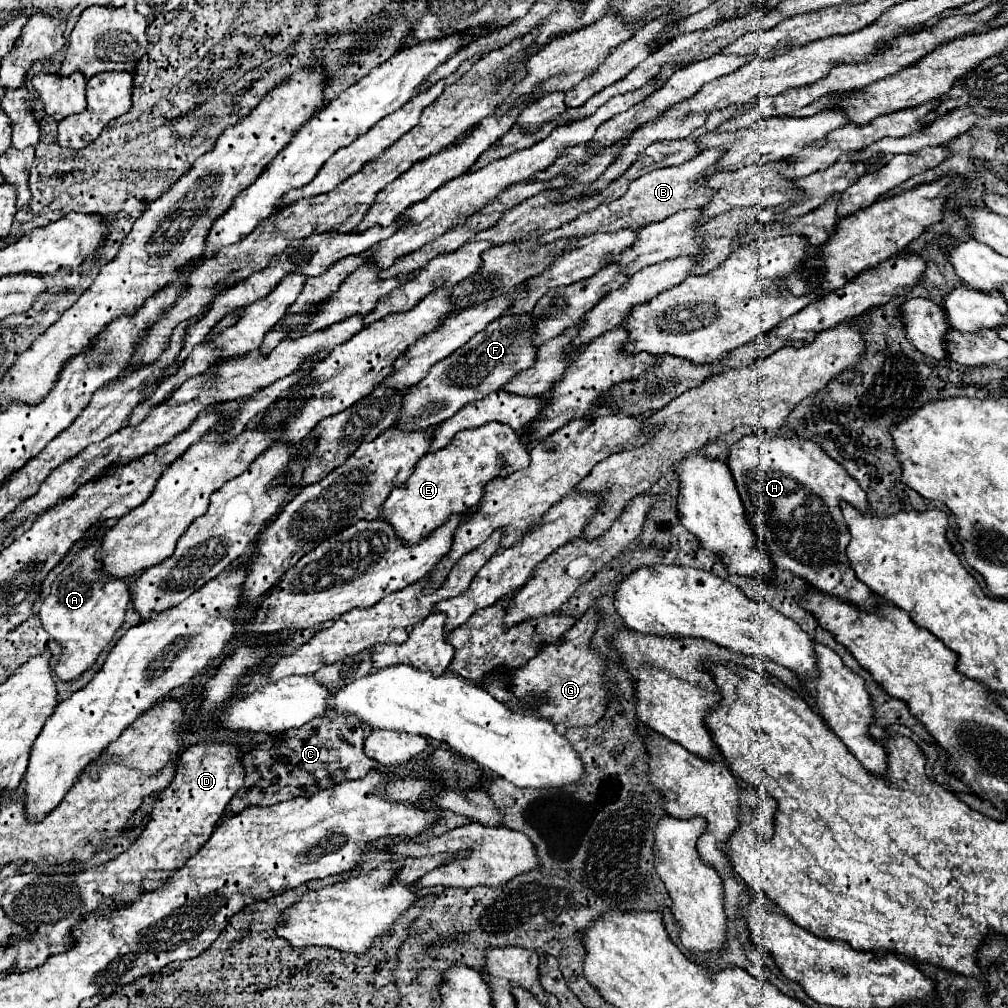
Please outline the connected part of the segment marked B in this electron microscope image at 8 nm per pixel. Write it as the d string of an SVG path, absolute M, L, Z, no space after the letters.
M713 147L713 149L705 149L701 151L695 159L677 165L677 167L665 167L665 169L657 169L651 171L639 179L635 179L627 193L621 195L619 199L611 201L611 203L603 203L599 207L595 207L593 211L581 213L577 219L551 229L547 233L541 235L541 243L549 243L561 237L585 237L591 235L593 231L617 231L621 227L645 227L653 221L661 221L681 209L695 209L695 207L703 207L705 203L709 203L713 199L713 189L709 189L705 185L705 181L709 179L707 171L723 157L725 147Z

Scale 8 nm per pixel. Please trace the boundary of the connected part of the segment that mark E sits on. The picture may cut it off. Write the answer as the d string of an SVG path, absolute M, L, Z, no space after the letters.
M491 421L477 429L459 431L445 449L427 453L417 461L413 475L391 491L383 503L381 515L393 525L403 541L417 543L437 529L439 523L445 523L449 515L467 513L477 507L489 481L525 469L527 465L529 453L523 439L505 423Z

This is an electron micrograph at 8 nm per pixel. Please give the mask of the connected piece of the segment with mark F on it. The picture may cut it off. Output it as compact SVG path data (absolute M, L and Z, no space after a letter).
M533 313L503 315L479 331L453 355L435 363L429 375L405 391L405 405L401 409L397 427L433 427L453 417L467 403L485 399L489 393L499 391L517 373L535 365L539 347L533 345L535 317Z

